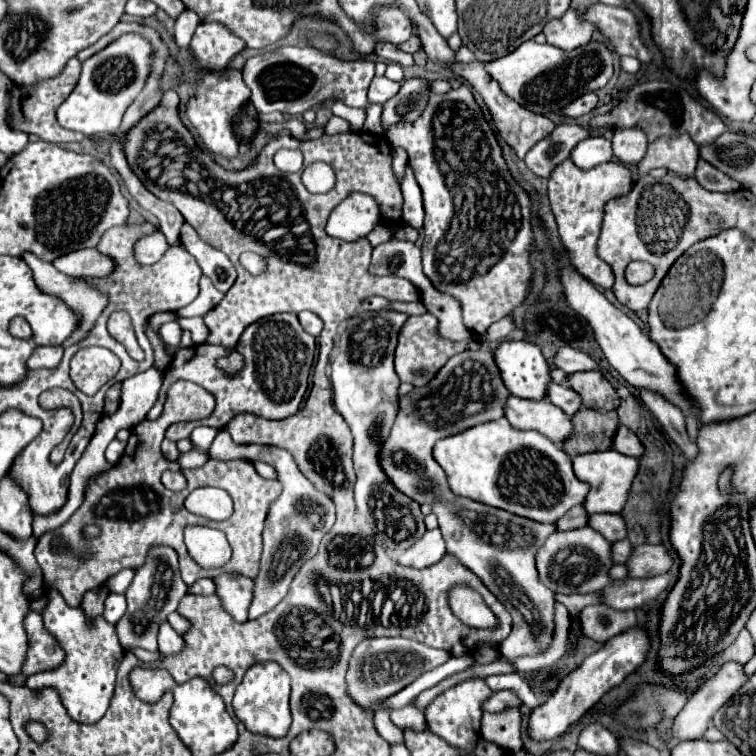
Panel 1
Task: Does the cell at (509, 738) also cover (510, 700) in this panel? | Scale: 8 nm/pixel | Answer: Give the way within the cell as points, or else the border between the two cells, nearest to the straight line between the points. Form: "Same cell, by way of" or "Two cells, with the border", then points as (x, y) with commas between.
Two cells, with the border (484, 711), (498, 713), (504, 709), (519, 707)

